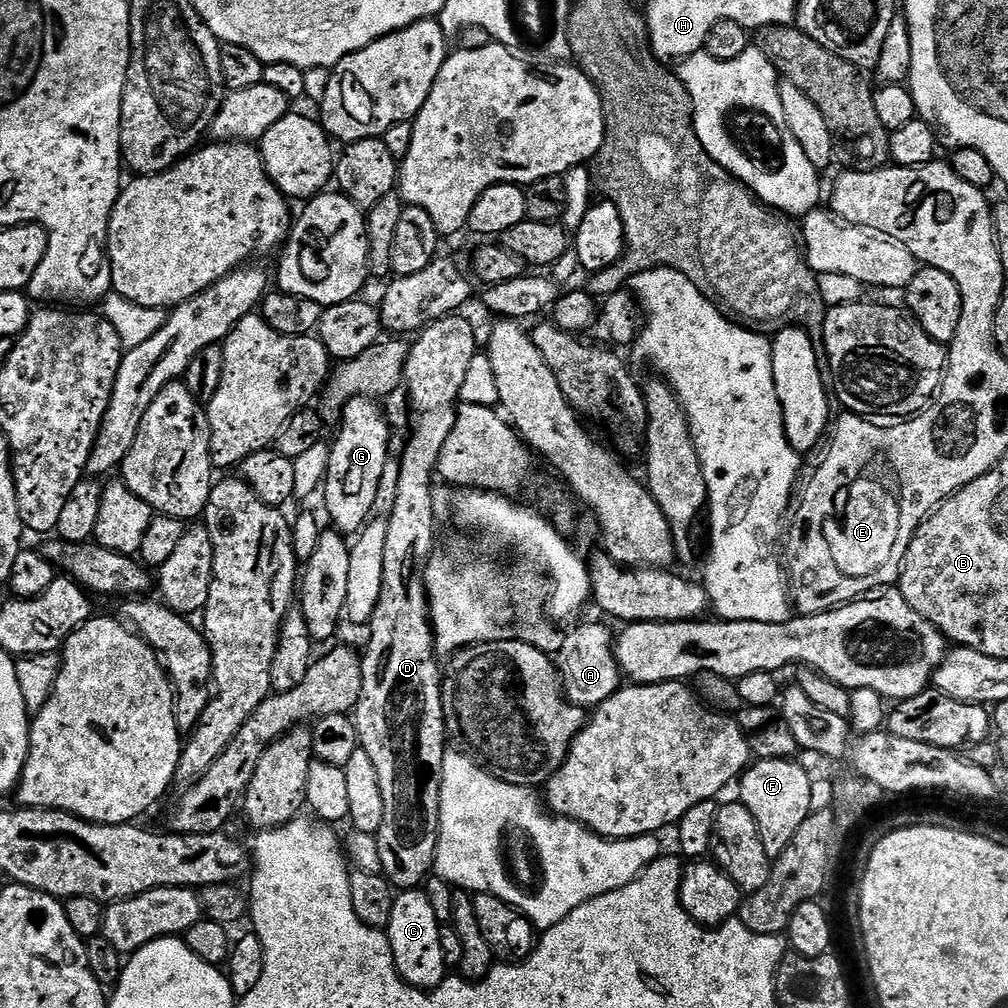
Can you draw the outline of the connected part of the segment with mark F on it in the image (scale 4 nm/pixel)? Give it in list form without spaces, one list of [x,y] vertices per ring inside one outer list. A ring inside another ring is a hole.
[[[795,759],[786,760],[759,760],[751,765],[739,777],[740,784],[739,803],[754,814],[754,822],[758,822],[758,830],[762,838],[762,846],[766,846],[766,854],[770,857],[782,855],[786,846],[798,834],[802,822],[811,816],[812,806],[812,781],[813,777],[802,765],[796,764]]]

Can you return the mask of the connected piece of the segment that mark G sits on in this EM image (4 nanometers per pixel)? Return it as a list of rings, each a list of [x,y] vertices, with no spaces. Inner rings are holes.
[[[363,396],[344,407],[338,425],[340,441],[336,444],[336,456],[331,457],[322,497],[328,503],[328,516],[341,533],[359,533],[373,519],[376,499],[380,496],[380,483],[388,468],[388,420],[375,399]]]

